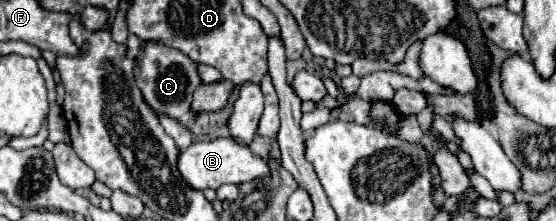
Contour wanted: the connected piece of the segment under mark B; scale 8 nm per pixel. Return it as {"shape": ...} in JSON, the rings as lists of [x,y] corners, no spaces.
{"shape":[[[232,137],[226,139],[214,139],[214,141],[194,141],[186,151],[178,153],[178,169],[182,173],[182,179],[198,189],[218,189],[224,183],[244,183],[256,177],[266,175],[268,165],[264,157],[256,157],[252,155],[252,151],[244,145],[238,145]]]}

